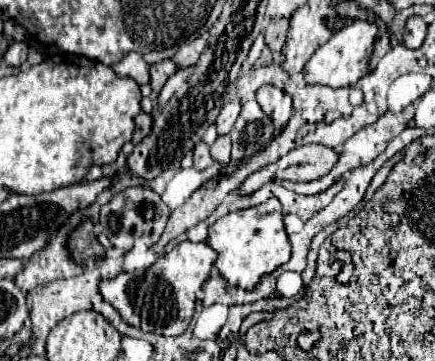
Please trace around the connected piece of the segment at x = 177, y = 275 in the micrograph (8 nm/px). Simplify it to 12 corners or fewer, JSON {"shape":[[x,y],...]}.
{"shape":[[183,241],[99,291],[127,323],[181,335],[217,253]]}

